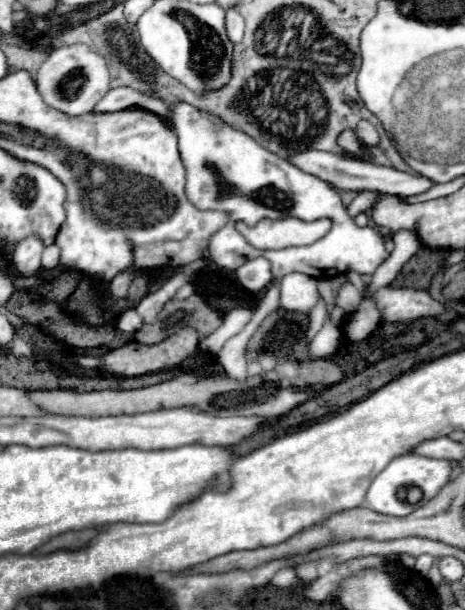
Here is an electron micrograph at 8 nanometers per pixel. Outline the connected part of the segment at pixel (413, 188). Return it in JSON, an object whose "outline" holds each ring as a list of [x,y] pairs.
{"outline":[[[303,151],[297,153],[289,159],[293,165],[297,165],[299,169],[317,175],[319,179],[327,181],[329,185],[343,189],[343,191],[379,191],[379,193],[387,193],[387,195],[399,195],[399,197],[409,197],[409,195],[419,195],[423,191],[429,189],[429,179],[421,177],[421,175],[409,175],[403,171],[397,171],[393,167],[383,167],[383,165],[375,165],[369,161],[361,161],[361,159],[351,159],[345,155],[337,155],[337,153],[327,153],[327,151]]]}

